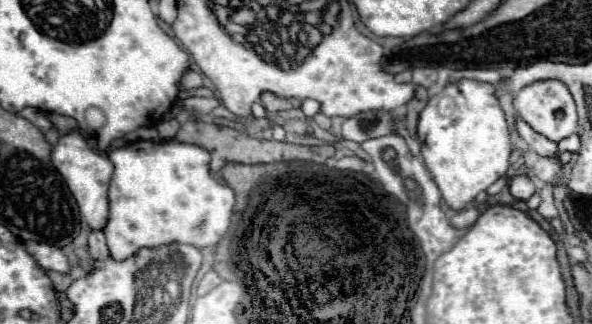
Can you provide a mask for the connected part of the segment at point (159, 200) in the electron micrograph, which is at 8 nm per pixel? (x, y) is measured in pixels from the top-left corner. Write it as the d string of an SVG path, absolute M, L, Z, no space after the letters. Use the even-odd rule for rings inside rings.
M139 141L109 153L115 165L109 187L107 247L117 261L135 255L141 247L161 247L173 241L191 243L203 253L215 249L225 235L235 193L211 177L211 153L199 145L181 141Z

